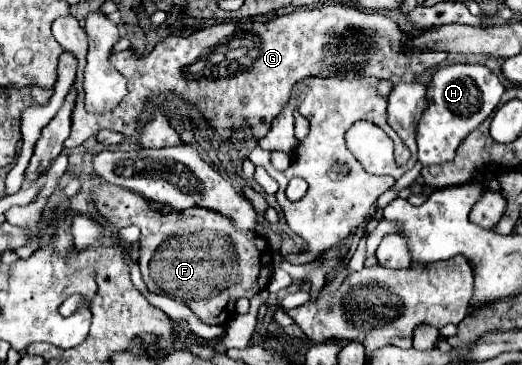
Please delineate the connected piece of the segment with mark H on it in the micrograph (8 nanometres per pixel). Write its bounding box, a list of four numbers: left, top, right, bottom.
[417,64,505,166]

